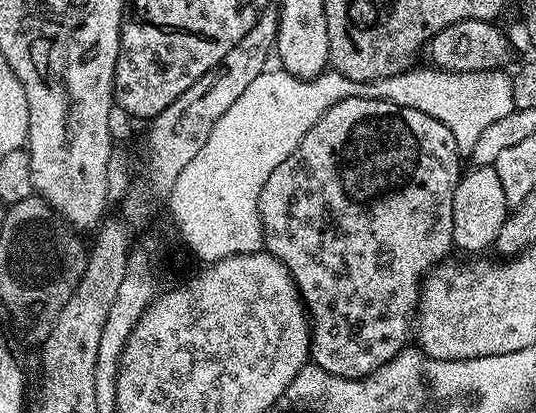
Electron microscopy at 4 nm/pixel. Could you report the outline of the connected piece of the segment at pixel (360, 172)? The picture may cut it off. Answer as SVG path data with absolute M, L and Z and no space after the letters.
M348 98L335 104L313 127L303 136L299 148L271 172L267 184L263 184L263 192L259 196L259 212L261 213L261 233L263 246L268 253L288 268L293 275L301 300L311 323L309 331L309 357L312 365L323 368L323 372L331 372L340 378L365 378L383 367L411 342L415 330L417 303L421 300L423 279L434 266L441 265L454 253L453 245L453 190L463 173L461 167L462 151L457 149L455 136L447 124L439 124L431 116L423 112L415 112L415 108L401 108L399 104L391 104L383 100L370 98Z

